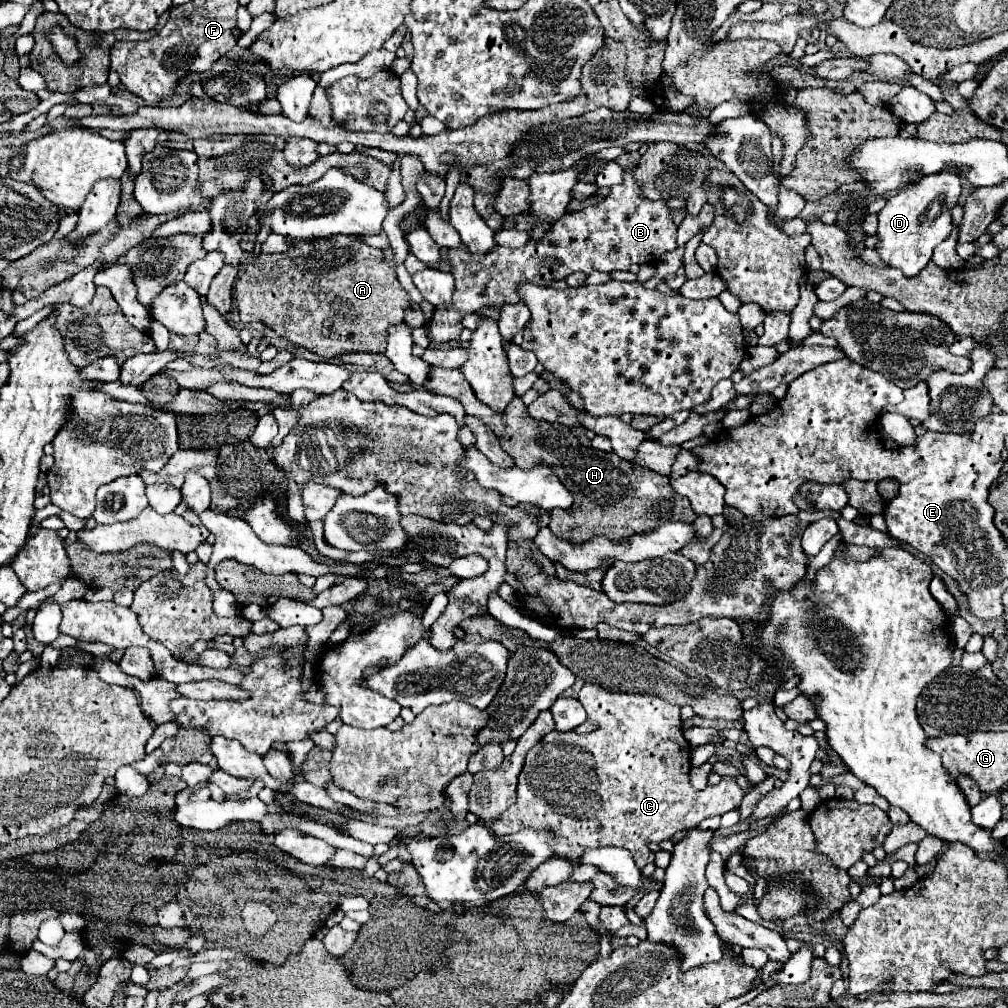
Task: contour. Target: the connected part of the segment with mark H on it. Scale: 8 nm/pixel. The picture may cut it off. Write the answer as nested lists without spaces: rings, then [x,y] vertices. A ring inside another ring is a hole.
[[[519,397],[507,405],[503,421],[507,429],[501,437],[501,447],[515,459],[515,463],[521,469],[533,469],[539,463],[551,467],[573,495],[573,505],[569,509],[551,511],[549,529],[561,539],[571,543],[583,543],[595,535],[627,539],[627,535],[647,533],[659,527],[659,523],[695,521],[691,505],[685,497],[673,491],[667,477],[655,475],[655,471],[639,471],[639,467],[631,467],[629,461],[619,459],[615,453],[583,447],[571,429],[559,427],[559,423],[549,425],[545,421],[531,419]]]

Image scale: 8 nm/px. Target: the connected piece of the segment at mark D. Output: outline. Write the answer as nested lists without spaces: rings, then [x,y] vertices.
[[[947,165],[935,175],[923,179],[923,183],[913,183],[911,187],[903,187],[897,195],[889,197],[885,207],[879,211],[879,247],[877,253],[891,267],[901,269],[907,277],[917,275],[933,255],[935,245],[939,245],[951,233],[951,209],[957,205],[961,191],[961,171],[965,167]]]

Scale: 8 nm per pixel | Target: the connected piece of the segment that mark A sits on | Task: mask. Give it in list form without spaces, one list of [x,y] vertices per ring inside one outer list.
[[[335,235],[321,241],[287,239],[291,249],[277,255],[259,253],[245,261],[235,281],[235,305],[241,321],[261,321],[271,327],[289,347],[305,347],[323,359],[343,353],[385,353],[385,335],[391,323],[403,323],[409,295],[395,275],[395,267],[383,261],[383,251],[365,245],[357,237]]]

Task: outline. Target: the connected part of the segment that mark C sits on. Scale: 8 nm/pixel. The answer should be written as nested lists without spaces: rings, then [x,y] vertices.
[[[585,683],[579,691],[579,701],[587,711],[587,719],[601,723],[601,727],[591,734],[581,735],[573,731],[553,731],[529,749],[519,775],[517,803],[491,825],[497,837],[513,835],[521,829],[553,831],[557,839],[553,853],[573,865],[579,863],[585,849],[615,845],[631,851],[635,865],[643,869],[655,859],[655,853],[649,851],[649,843],[671,839],[677,831],[693,827],[707,817],[723,815],[741,805],[743,789],[735,783],[735,777],[723,777],[719,787],[707,787],[703,791],[695,791],[691,787],[689,743],[683,737],[679,705],[671,705],[669,701],[645,693],[607,691],[597,683]]]

